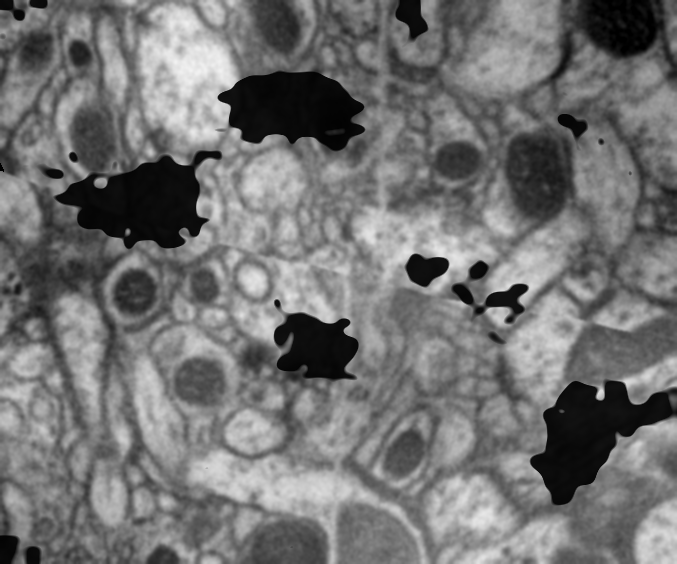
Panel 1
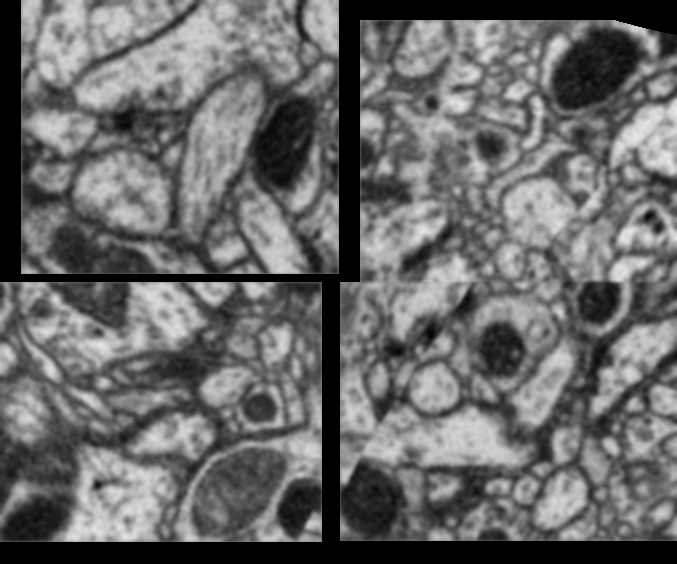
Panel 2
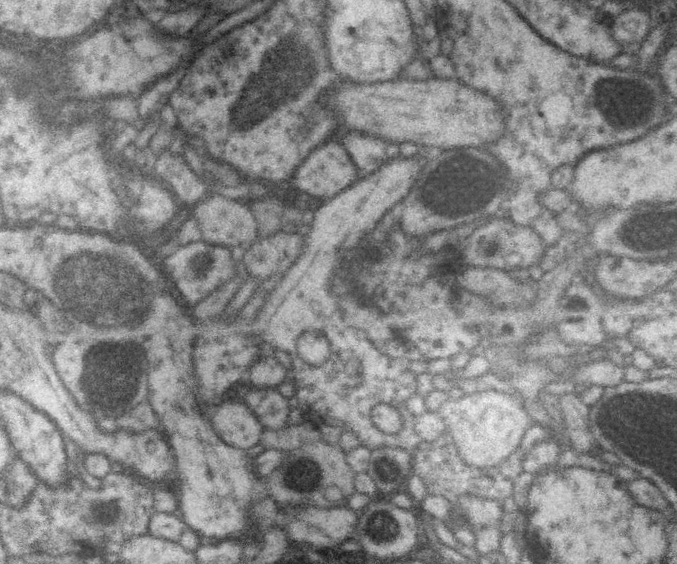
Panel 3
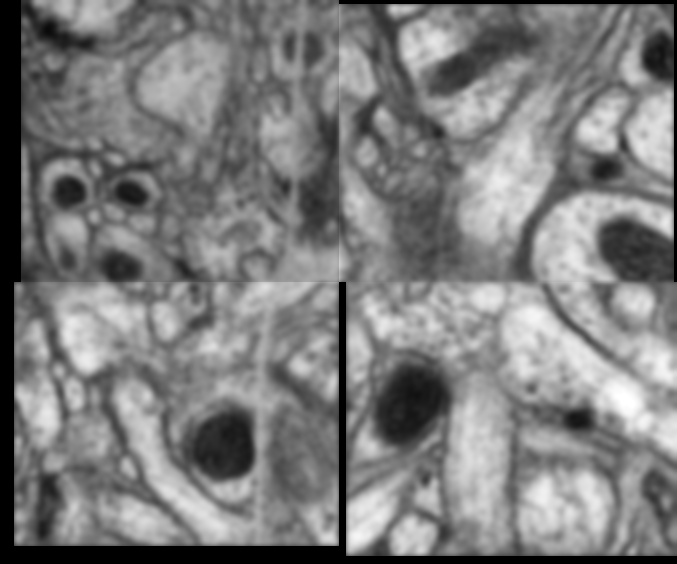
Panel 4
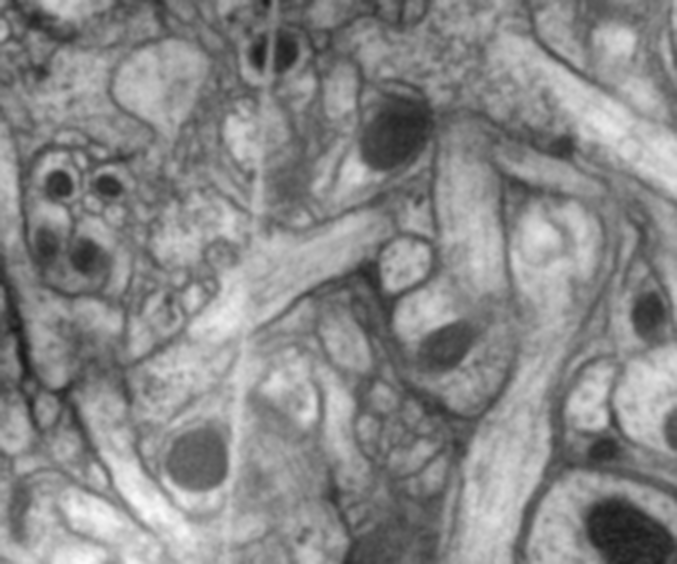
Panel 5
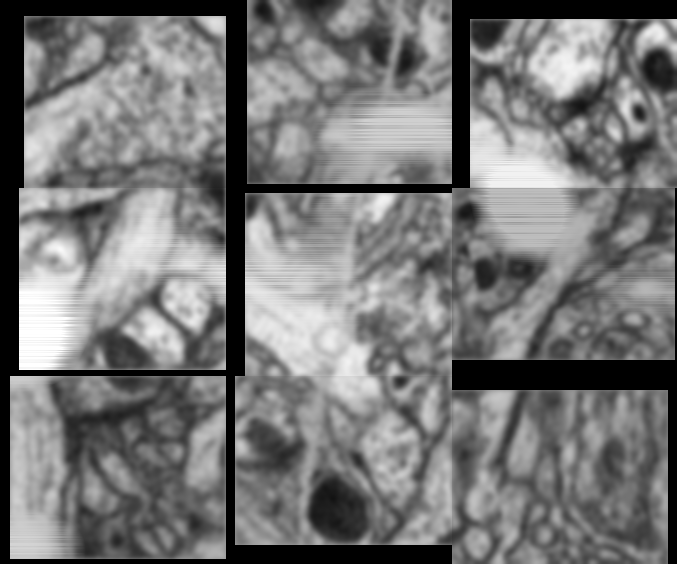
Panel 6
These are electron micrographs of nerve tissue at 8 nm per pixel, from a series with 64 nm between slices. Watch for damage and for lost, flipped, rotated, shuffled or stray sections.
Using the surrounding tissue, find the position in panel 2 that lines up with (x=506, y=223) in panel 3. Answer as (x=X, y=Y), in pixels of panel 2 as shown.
(x=334, y=115)

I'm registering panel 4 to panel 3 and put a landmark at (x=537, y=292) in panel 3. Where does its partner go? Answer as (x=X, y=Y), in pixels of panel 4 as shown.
(x=322, y=35)

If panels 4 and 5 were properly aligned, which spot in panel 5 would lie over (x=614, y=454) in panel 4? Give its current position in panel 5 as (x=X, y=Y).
(x=599, y=182)

